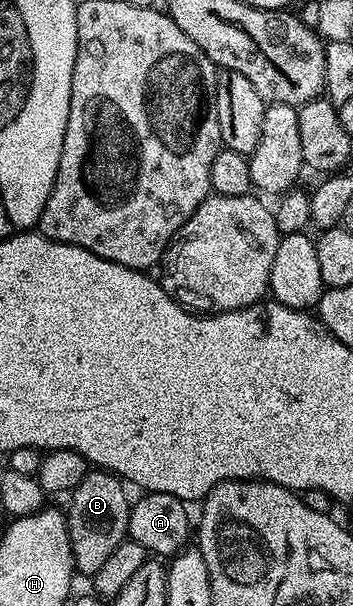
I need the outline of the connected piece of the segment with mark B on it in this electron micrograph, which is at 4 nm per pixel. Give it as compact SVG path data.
M92 469L81 480L81 484L77 484L77 488L71 491L69 501L71 503L65 506L67 515L67 530L69 532L69 540L71 541L71 555L75 561L74 569L79 570L88 576L94 576L99 573L99 569L105 564L105 560L109 560L109 556L113 556L113 552L117 552L117 548L128 537L127 521L131 515L131 506L129 498L127 502L127 494L125 491L125 483L123 479L116 474L112 474L110 470Z

